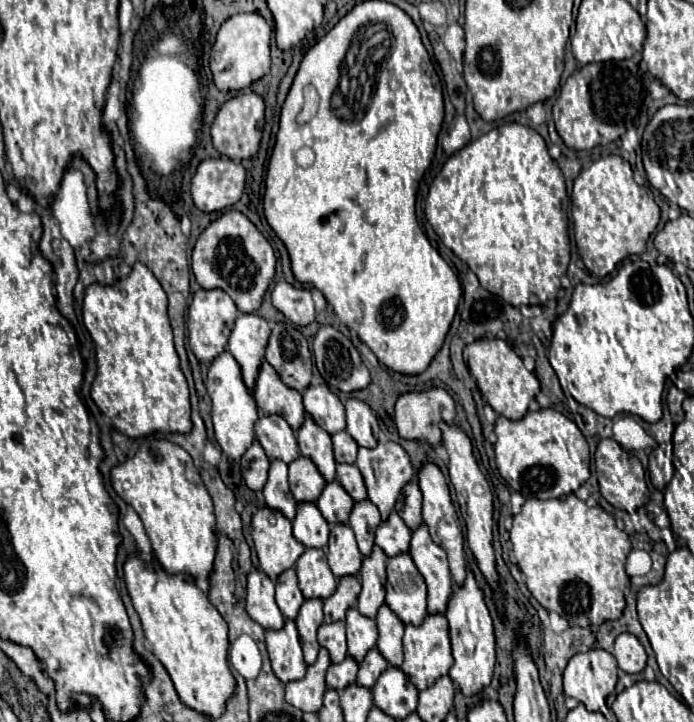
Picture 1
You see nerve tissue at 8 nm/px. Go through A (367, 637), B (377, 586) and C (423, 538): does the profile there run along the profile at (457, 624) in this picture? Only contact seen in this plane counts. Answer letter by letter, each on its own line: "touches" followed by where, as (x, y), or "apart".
A: apart
B: apart
C: touches (449, 599)

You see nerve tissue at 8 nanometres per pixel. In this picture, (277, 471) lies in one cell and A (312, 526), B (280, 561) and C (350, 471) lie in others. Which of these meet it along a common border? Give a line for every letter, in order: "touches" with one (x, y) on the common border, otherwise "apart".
A: touches (295, 513)
B: touches (278, 511)
C: apart

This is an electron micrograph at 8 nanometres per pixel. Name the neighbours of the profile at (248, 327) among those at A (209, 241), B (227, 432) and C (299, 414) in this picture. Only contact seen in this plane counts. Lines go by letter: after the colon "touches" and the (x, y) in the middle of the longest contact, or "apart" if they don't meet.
A: touches (247, 313)
B: touches (240, 371)
C: touches (257, 377)

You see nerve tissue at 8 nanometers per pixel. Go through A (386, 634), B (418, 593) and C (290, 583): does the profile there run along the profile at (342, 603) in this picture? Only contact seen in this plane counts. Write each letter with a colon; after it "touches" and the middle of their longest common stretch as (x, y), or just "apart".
A: apart
B: apart
C: apart

